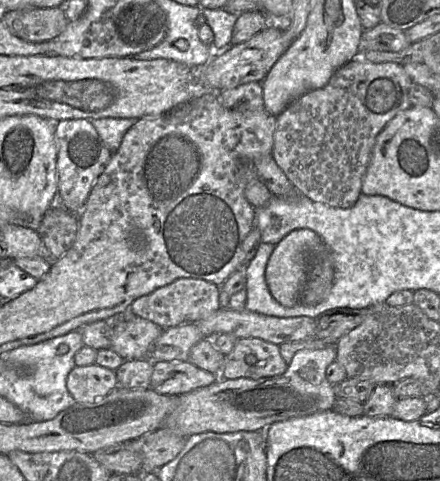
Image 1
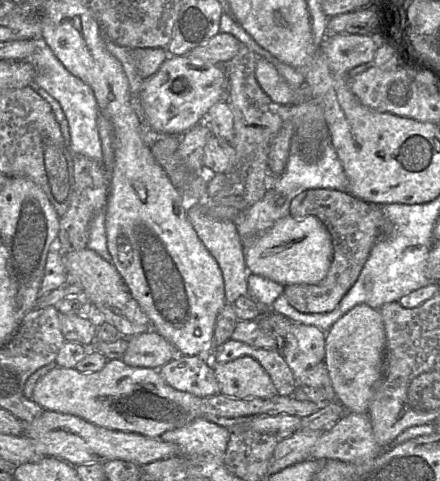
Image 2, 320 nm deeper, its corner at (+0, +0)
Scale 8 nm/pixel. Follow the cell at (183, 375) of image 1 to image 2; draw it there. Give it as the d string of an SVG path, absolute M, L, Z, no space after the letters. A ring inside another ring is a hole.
M250 356L225 363L213 362L219 393L234 398L270 398L278 395L265 369Z

